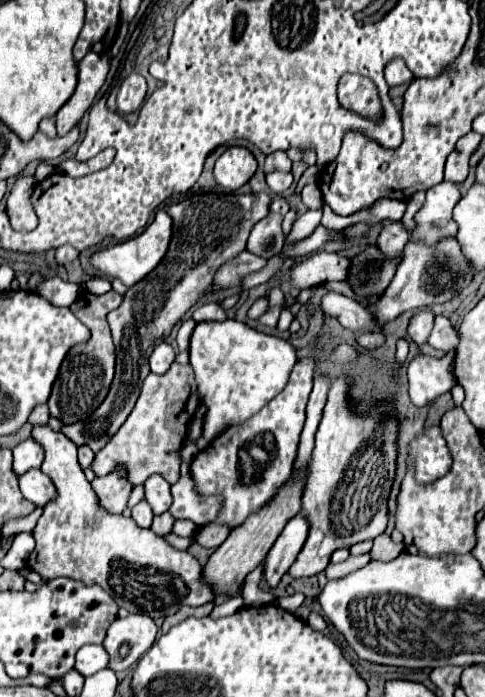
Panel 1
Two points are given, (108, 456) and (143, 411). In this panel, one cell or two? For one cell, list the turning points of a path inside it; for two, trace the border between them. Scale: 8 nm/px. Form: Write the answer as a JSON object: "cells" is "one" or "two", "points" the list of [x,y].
{"cells":"one","points":[[132,438]]}

